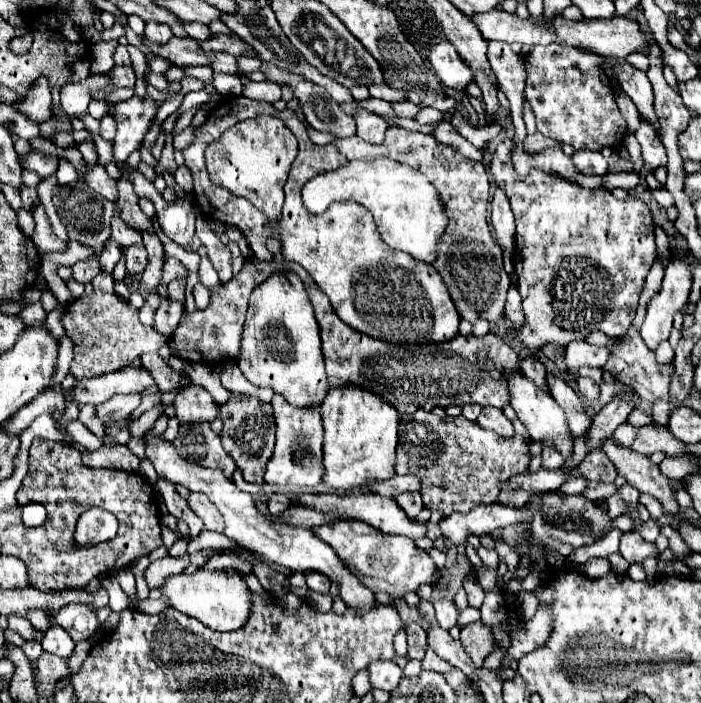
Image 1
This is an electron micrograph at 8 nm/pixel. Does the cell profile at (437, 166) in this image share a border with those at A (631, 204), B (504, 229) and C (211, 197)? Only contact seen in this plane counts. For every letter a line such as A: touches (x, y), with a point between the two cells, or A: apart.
A: touches (490, 175)
B: touches (489, 222)
C: touches (447, 289)

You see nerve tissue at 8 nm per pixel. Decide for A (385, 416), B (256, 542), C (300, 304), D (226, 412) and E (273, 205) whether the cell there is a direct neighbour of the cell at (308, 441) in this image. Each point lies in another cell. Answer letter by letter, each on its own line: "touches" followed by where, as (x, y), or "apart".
A: touches (322, 442)
B: apart
C: touches (293, 404)
D: touches (274, 440)
E: apart

